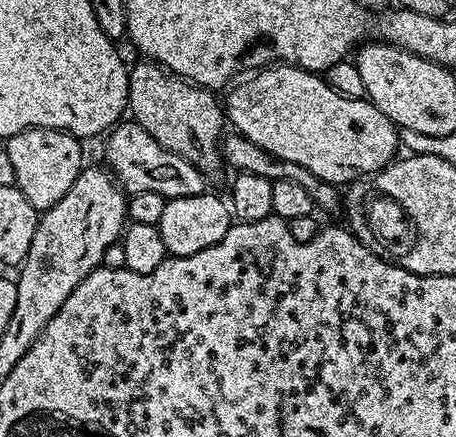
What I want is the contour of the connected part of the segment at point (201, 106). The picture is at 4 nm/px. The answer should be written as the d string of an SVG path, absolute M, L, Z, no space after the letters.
M138 60L135 66L129 67L129 71L126 104L132 121L140 124L156 144L188 160L203 174L213 176L218 169L223 169L220 143L224 133L224 106L219 95L167 72L157 62Z

